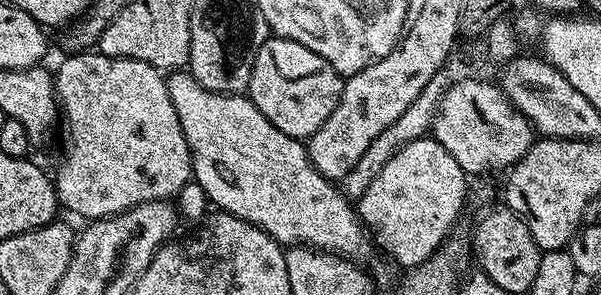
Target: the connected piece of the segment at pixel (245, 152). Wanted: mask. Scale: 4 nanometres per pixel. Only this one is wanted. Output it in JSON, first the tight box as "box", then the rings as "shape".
{"box":[166,69,373,261],"shape":[[[187,69],[170,72],[166,81],[169,101],[173,101],[173,109],[177,109],[185,141],[191,150],[194,182],[201,185],[208,200],[218,210],[228,211],[233,217],[257,225],[280,245],[310,245],[317,251],[352,261],[364,261],[370,257],[373,243],[364,223],[357,217],[352,200],[315,168],[300,140],[281,133],[281,129],[277,129],[277,125],[273,125],[246,94],[213,93],[201,86]]]}

